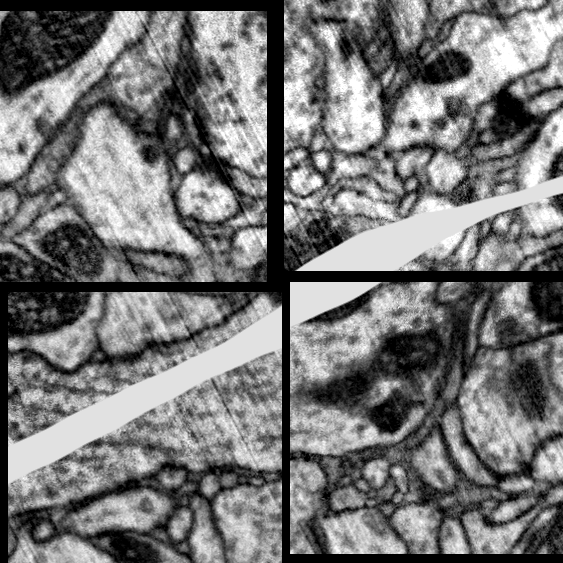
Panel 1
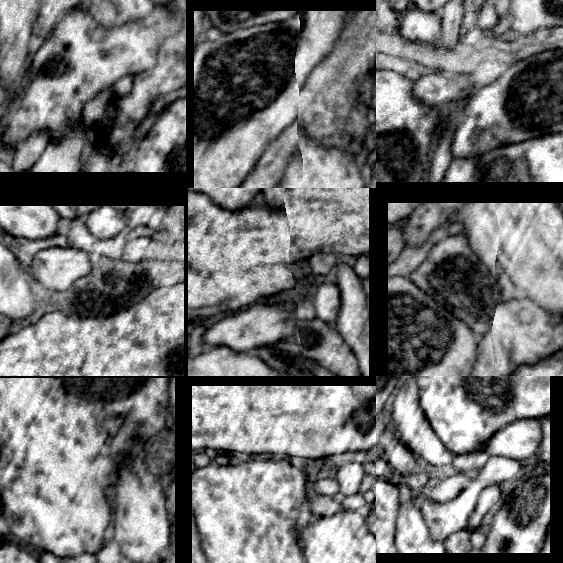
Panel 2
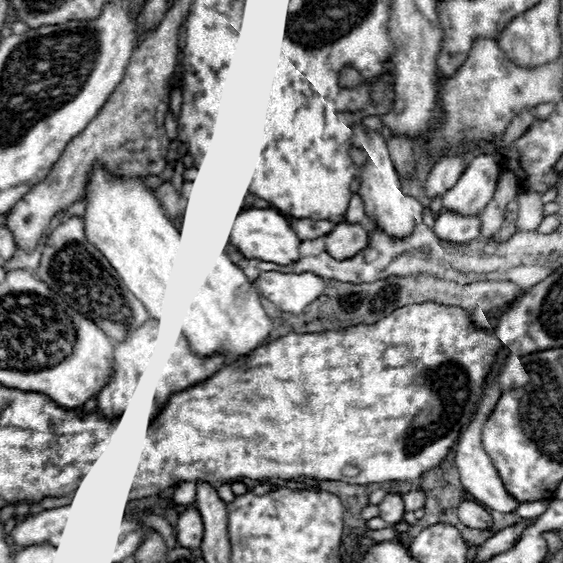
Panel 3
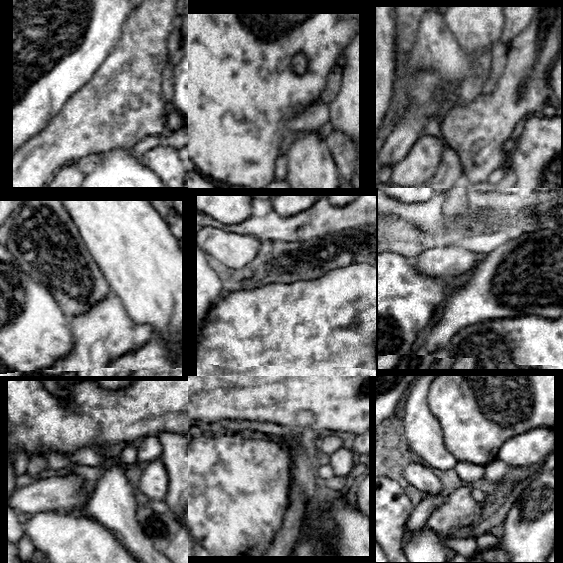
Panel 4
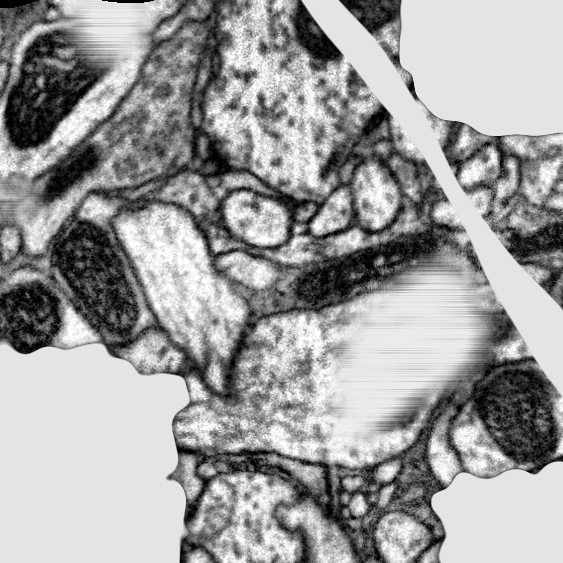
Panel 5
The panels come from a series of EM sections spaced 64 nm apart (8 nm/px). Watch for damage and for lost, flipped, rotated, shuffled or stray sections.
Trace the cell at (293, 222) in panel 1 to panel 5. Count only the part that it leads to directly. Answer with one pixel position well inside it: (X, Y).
(260, 275)

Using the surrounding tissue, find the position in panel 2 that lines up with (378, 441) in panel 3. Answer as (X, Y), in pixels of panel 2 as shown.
(336, 414)

